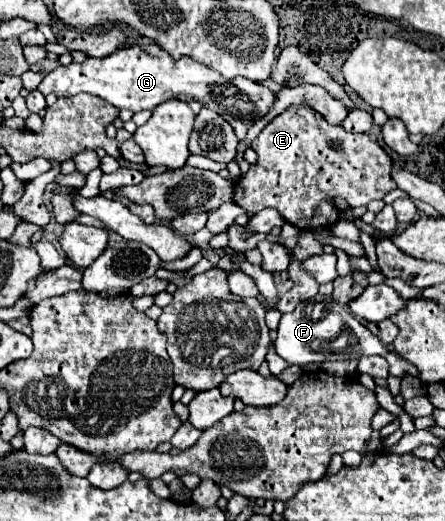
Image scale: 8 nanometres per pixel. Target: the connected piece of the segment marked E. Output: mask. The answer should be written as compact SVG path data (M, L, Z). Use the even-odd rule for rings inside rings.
M309 106L285 108L259 132L251 148L259 160L235 184L235 204L251 216L263 208L275 208L299 230L331 228L339 218L331 204L333 196L347 200L351 208L359 208L397 188L391 180L389 154L369 134L353 134L345 132L343 126L331 126Z

